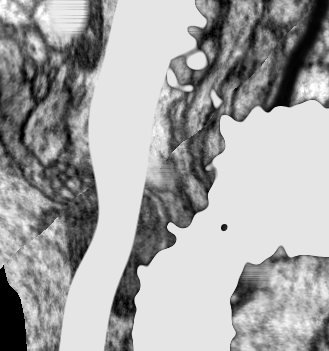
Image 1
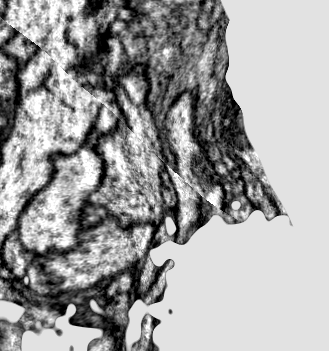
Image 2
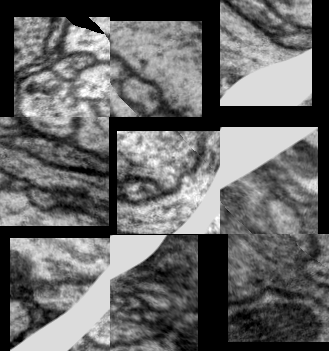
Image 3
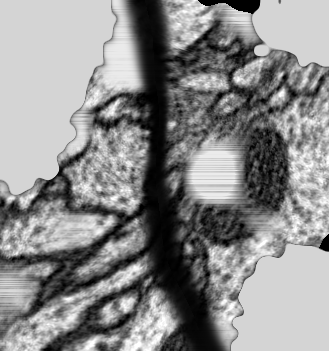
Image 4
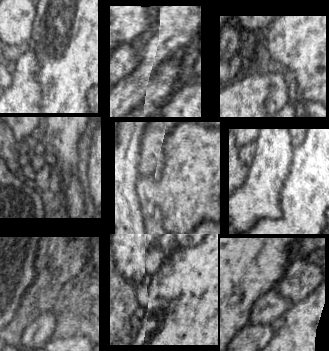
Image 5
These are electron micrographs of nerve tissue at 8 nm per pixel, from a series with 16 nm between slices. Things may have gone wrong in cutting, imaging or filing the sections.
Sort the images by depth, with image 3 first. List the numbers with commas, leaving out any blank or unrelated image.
3, 5, 1, 4, 2

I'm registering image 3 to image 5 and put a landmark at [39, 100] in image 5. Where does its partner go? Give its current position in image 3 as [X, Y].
[75, 284]

